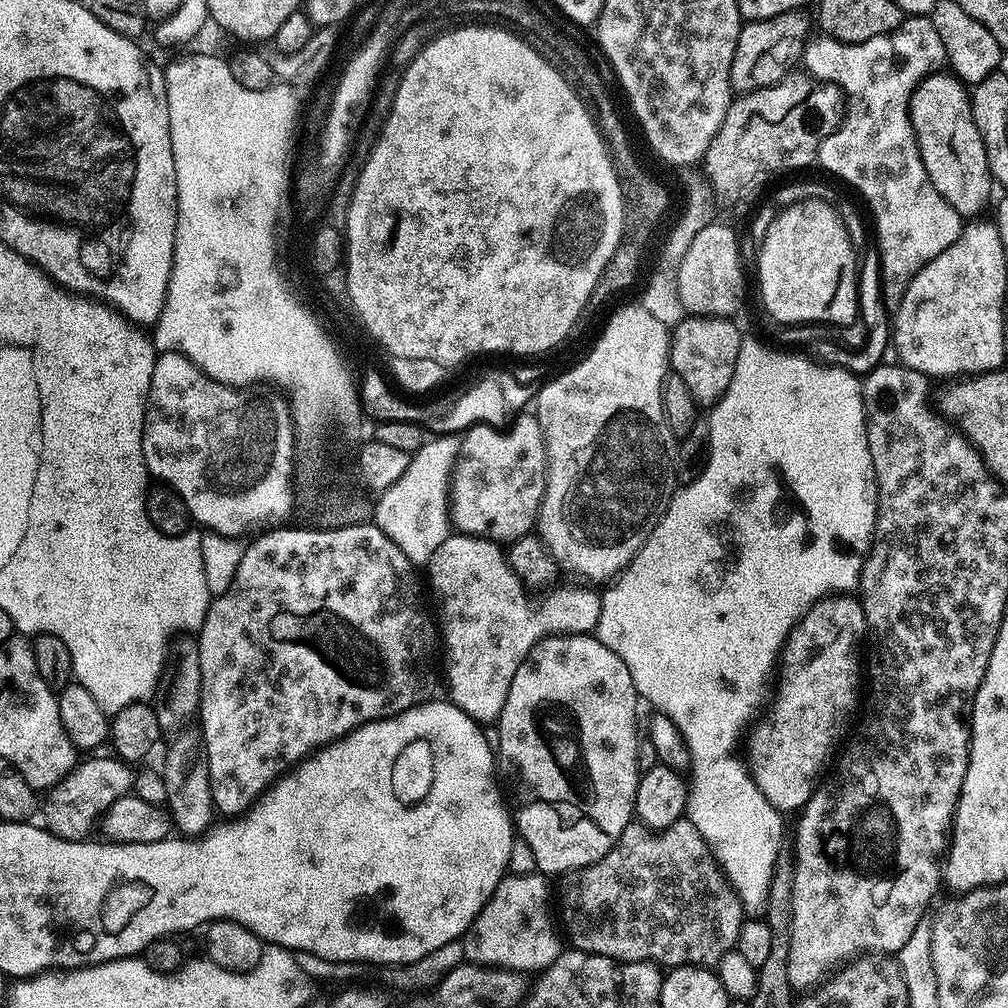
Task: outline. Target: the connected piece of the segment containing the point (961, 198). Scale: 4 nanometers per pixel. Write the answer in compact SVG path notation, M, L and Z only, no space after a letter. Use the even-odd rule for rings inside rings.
M947 71L933 72L912 92L908 117L916 135L922 166L926 166L930 182L934 182L934 190L938 190L938 194L954 206L960 217L979 217L988 199L989 204L993 199L994 181L990 174L990 162L986 162L982 134L978 134L978 126L974 126L969 89Z

